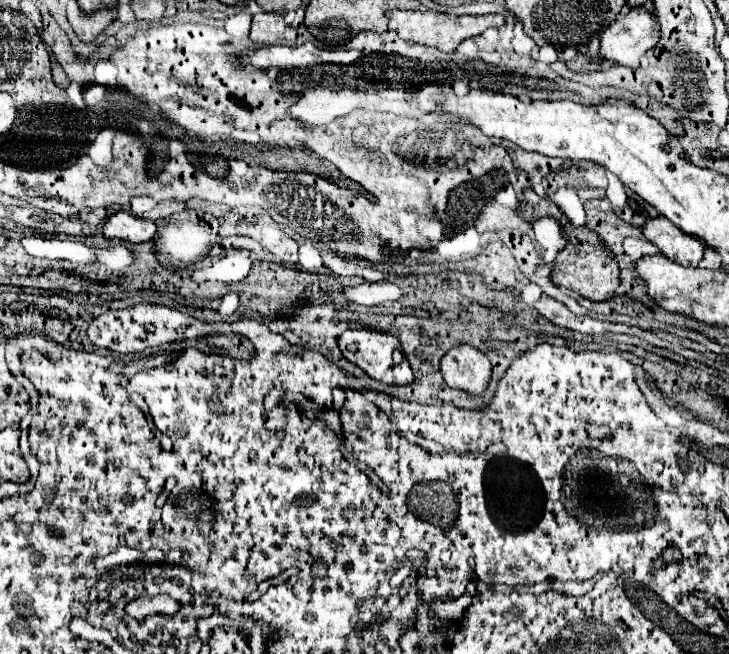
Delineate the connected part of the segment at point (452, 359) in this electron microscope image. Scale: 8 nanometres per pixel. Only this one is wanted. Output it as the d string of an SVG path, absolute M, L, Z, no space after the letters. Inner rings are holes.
M458 345L444 355L440 373L448 387L466 391L470 395L482 395L490 383L492 365L476 347Z

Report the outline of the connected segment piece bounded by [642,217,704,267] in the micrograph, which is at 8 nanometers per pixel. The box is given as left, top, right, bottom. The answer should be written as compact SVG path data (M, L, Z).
M664 217L648 219L642 227L642 233L650 243L658 247L658 251L662 251L662 255L684 267L698 267L702 261L704 245L698 239L682 233Z

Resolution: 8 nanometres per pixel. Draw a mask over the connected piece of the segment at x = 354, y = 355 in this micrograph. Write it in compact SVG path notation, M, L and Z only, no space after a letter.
M348 329L348 333L344 333L340 339L340 349L342 349L342 355L358 365L368 377L376 379L376 381L382 381L386 385L408 385L414 381L414 373L402 353L402 347L400 347L400 341L388 333L378 333L378 331L372 331L372 329Z

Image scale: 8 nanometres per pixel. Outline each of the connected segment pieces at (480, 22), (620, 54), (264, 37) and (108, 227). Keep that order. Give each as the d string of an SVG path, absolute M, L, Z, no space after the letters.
M390 11L388 13L390 25L398 31L398 35L406 41L436 47L444 53L452 53L464 39L478 37L490 27L502 27L506 17L504 15L482 15L482 17L472 17L472 15L448 15L448 13L436 13L436 11Z
M634 7L630 9L624 17L618 17L612 21L606 31L602 33L600 39L600 59L602 61L612 61L614 65L630 67L636 69L640 65L640 57L652 49L658 41L658 23L652 13L648 13L644 7Z
M256 13L252 17L250 39L258 45L294 45L296 31L284 23L282 15Z
M126 211L114 213L104 225L106 239L120 239L128 243L144 243L150 241L156 233L156 223L140 217L132 217Z

